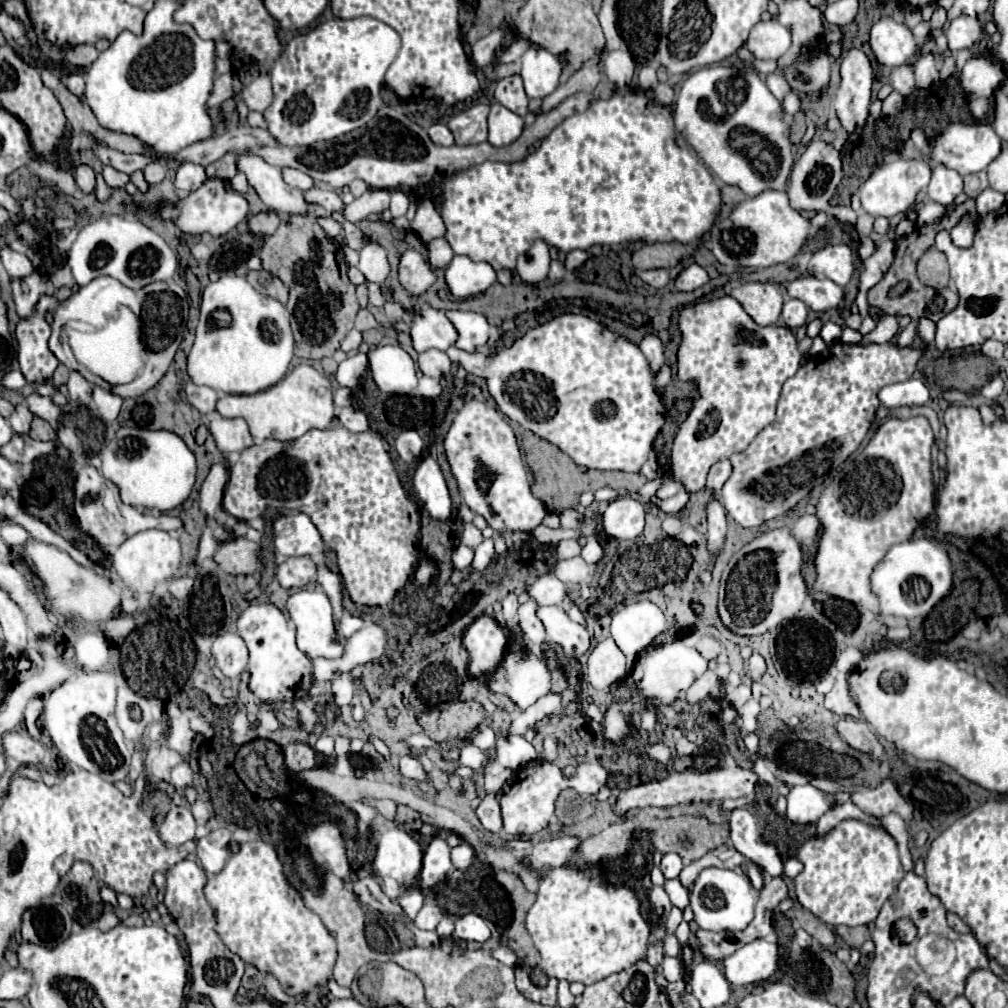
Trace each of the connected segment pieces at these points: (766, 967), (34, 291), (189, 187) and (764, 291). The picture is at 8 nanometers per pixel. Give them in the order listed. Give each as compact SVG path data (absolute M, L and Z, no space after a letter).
M756 939L726 957L720 963L720 969L726 981L738 987L768 981L778 969L778 945L766 939Z
M24 277L24 279L12 279L14 289L14 303L16 311L22 319L32 317L36 313L36 303L46 291L54 291L52 283L44 277Z
M182 163L174 173L174 187L186 193L198 189L204 181L206 181L204 167L194 165L194 163Z
M746 283L734 287L730 295L758 325L774 325L780 319L782 295L772 283Z

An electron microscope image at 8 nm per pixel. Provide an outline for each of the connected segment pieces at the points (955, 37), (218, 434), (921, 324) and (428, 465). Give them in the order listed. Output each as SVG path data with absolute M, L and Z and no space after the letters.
M968 15L954 17L946 31L948 49L950 51L970 49L980 39L980 33L982 33L982 29L980 29L980 23L976 17L968 17Z
M216 417L210 421L210 431L222 453L238 453L254 443L244 419Z
M918 319L918 335L922 341L932 343L934 341L934 331L936 331L936 323L930 319Z
M428 453L414 473L414 491L416 497L424 503L426 511L432 519L448 519L450 517L450 495L444 481L444 475L440 471L440 465L434 457L434 453Z

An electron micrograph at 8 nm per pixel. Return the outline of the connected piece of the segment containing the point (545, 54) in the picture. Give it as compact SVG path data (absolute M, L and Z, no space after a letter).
M528 49L522 55L522 71L520 71L526 95L530 99L544 99L546 95L550 95L558 87L562 67L564 63L550 51Z

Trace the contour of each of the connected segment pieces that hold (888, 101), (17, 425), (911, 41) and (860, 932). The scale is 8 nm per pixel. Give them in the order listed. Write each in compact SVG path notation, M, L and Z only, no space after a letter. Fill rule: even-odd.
M892 91L892 93L884 99L884 103L882 103L882 113L884 113L884 115L896 115L896 113L902 109L902 103L904 103L904 97L902 97L900 93Z
M16 405L14 413L10 415L10 427L16 431L16 433L28 433L30 429L30 423L32 423L32 413L28 409L28 405Z
M882 17L870 29L870 49L880 65L898 67L914 55L916 39L904 23L896 23L892 17Z
M860 925L860 927L836 927L836 933L850 947L860 947L866 939L870 939L868 925Z

